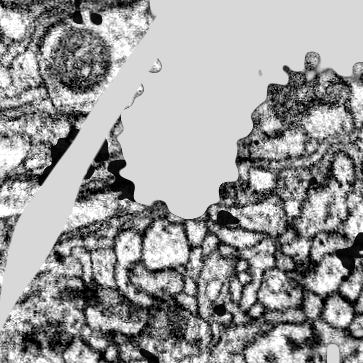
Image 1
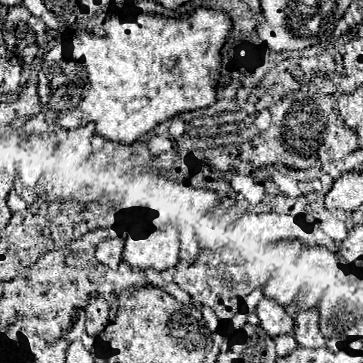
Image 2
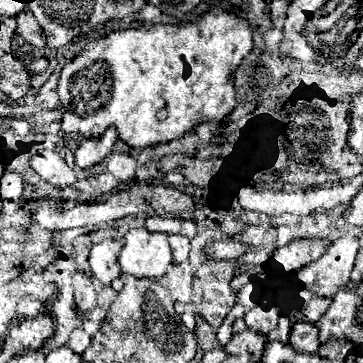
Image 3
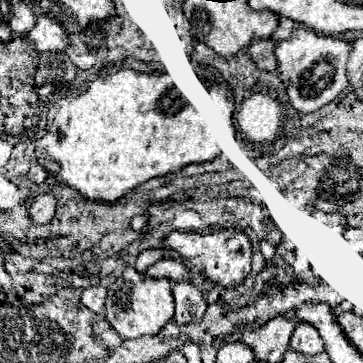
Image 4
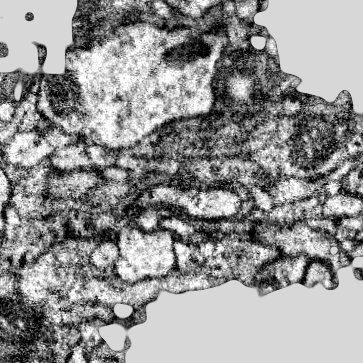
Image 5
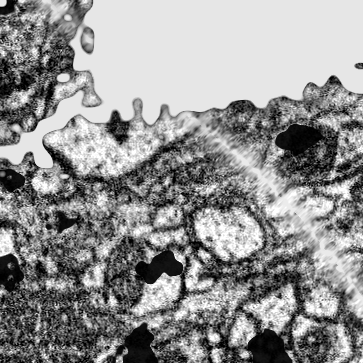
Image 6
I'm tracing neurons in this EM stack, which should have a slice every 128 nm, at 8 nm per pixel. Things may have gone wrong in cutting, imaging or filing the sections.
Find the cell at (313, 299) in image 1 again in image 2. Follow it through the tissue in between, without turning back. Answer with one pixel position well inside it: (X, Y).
(285, 344)

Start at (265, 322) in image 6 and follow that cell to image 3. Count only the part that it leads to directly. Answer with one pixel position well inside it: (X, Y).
(288, 259)

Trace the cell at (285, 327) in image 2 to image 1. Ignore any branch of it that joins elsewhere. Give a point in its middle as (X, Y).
(277, 293)

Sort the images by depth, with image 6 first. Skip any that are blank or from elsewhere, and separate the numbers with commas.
6, 4, 5, 2, 3, 1

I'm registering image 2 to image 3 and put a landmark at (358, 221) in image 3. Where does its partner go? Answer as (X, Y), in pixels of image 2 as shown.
(351, 199)

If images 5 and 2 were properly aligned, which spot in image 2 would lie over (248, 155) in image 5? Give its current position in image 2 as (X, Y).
(242, 153)

